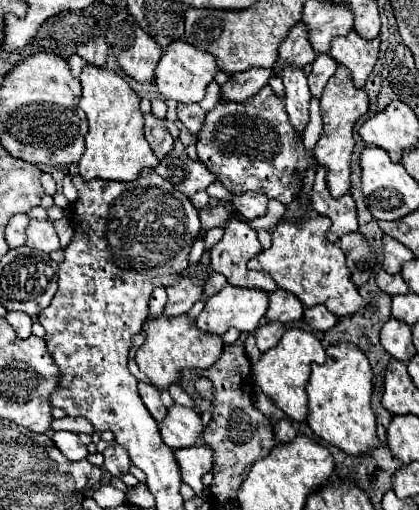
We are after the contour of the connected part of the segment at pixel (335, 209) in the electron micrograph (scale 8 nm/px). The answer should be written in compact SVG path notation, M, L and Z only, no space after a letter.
M317 167L315 183L311 191L311 205L319 215L325 215L333 221L327 231L327 239L331 243L337 243L343 235L359 229L357 209L351 193L345 193L343 197L335 199L327 191L327 167Z

